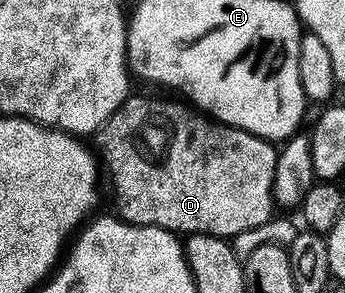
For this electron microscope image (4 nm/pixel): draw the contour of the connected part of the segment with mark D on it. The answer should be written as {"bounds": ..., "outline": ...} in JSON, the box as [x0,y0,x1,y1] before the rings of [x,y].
{"bounds":[97,94,277,237],"outline":[[[128,94],[127,100],[109,117],[109,121],[97,132],[99,147],[97,155],[101,160],[104,172],[111,174],[111,191],[115,194],[114,214],[124,223],[132,223],[138,227],[160,227],[166,231],[189,235],[217,235],[220,237],[233,237],[237,233],[245,233],[245,229],[257,229],[257,225],[265,225],[276,214],[277,204],[273,197],[273,169],[277,147],[272,140],[262,139],[245,129],[237,129],[228,123],[220,123],[218,119],[188,105],[186,102],[174,103],[171,99],[150,99],[147,95]]]}

